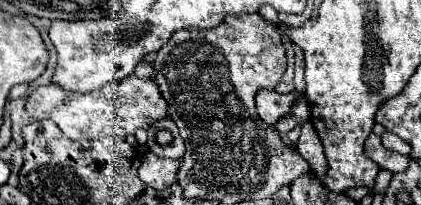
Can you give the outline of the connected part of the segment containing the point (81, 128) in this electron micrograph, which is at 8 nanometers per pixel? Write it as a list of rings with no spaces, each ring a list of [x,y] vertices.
[[[131,75],[123,81],[109,83],[91,93],[63,91],[57,83],[37,87],[29,93],[25,111],[33,119],[51,119],[71,139],[99,139],[103,135],[133,135],[137,129],[149,129],[155,121],[167,117],[167,103],[153,79]]]

